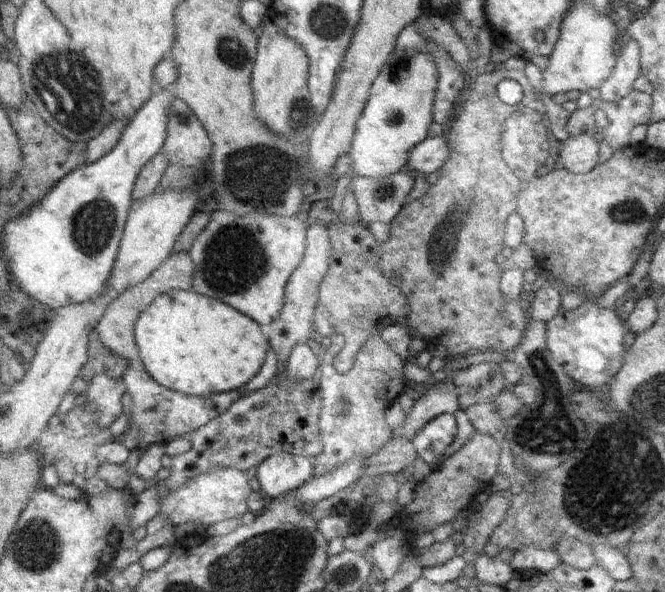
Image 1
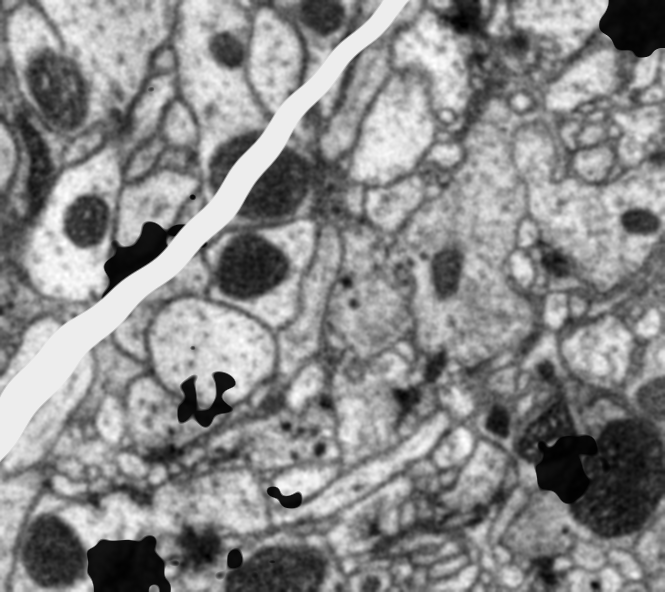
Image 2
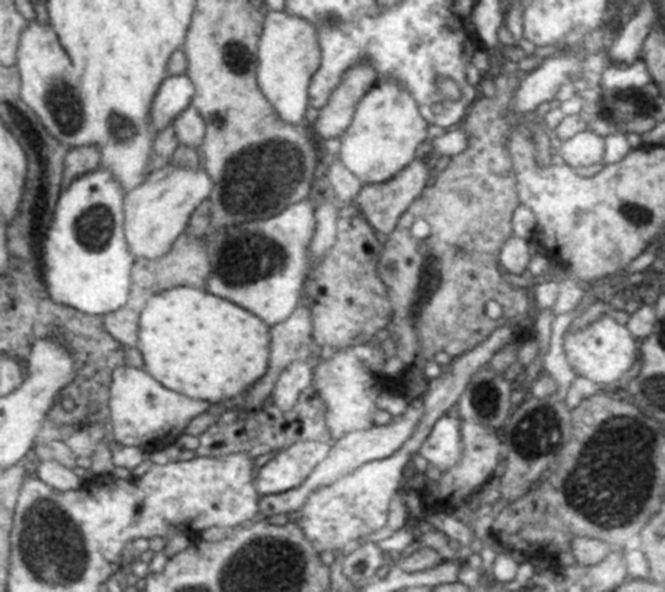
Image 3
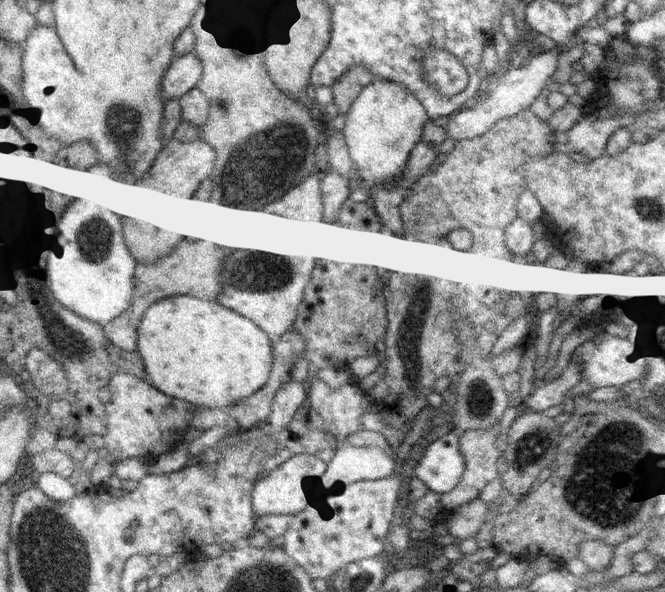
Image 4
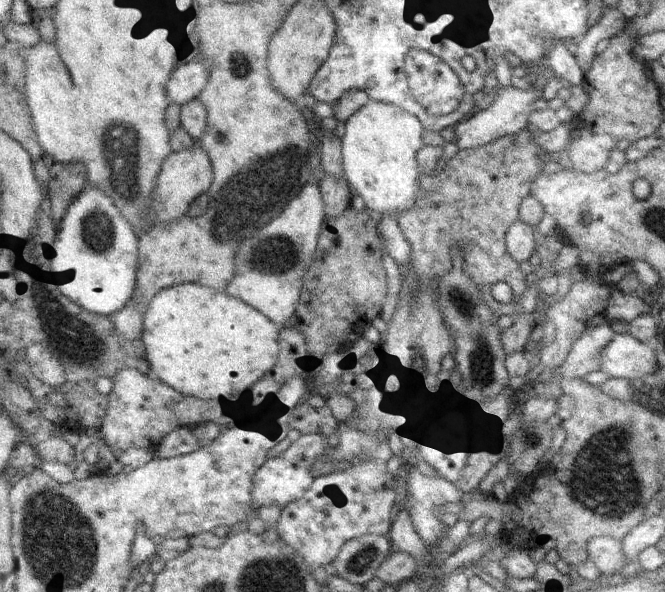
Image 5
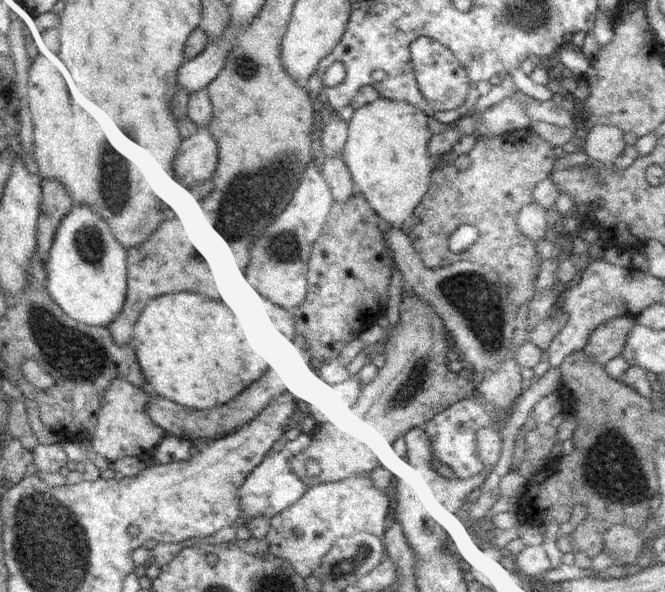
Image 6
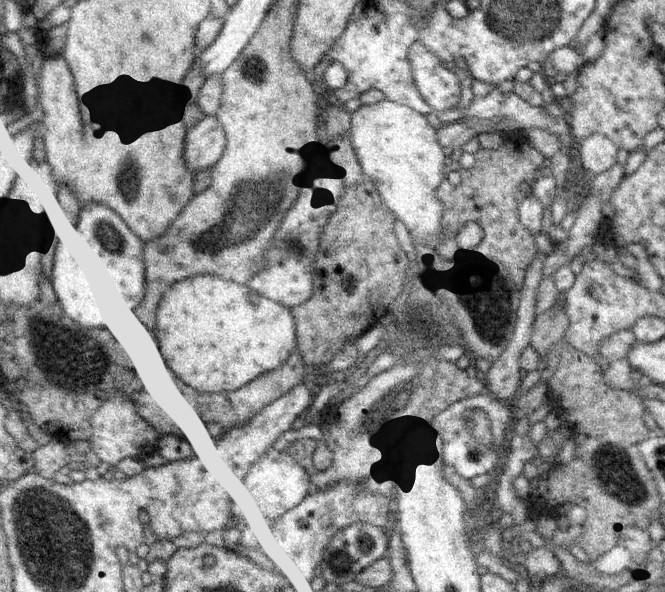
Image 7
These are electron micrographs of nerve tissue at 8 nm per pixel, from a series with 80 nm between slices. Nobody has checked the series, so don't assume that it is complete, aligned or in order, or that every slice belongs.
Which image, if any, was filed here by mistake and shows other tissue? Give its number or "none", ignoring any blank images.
none

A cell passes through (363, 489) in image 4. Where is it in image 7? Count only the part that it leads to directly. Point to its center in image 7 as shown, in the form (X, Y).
(301, 535)

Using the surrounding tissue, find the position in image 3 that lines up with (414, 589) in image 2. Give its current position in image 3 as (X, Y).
(399, 576)

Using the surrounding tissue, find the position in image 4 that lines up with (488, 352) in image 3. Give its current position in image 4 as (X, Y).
(485, 372)

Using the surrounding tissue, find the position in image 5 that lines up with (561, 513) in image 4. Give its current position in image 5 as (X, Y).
(562, 509)

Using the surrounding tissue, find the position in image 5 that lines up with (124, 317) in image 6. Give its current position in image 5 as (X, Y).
(134, 308)

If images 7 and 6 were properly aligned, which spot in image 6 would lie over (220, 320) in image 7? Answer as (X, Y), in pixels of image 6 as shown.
(201, 336)

